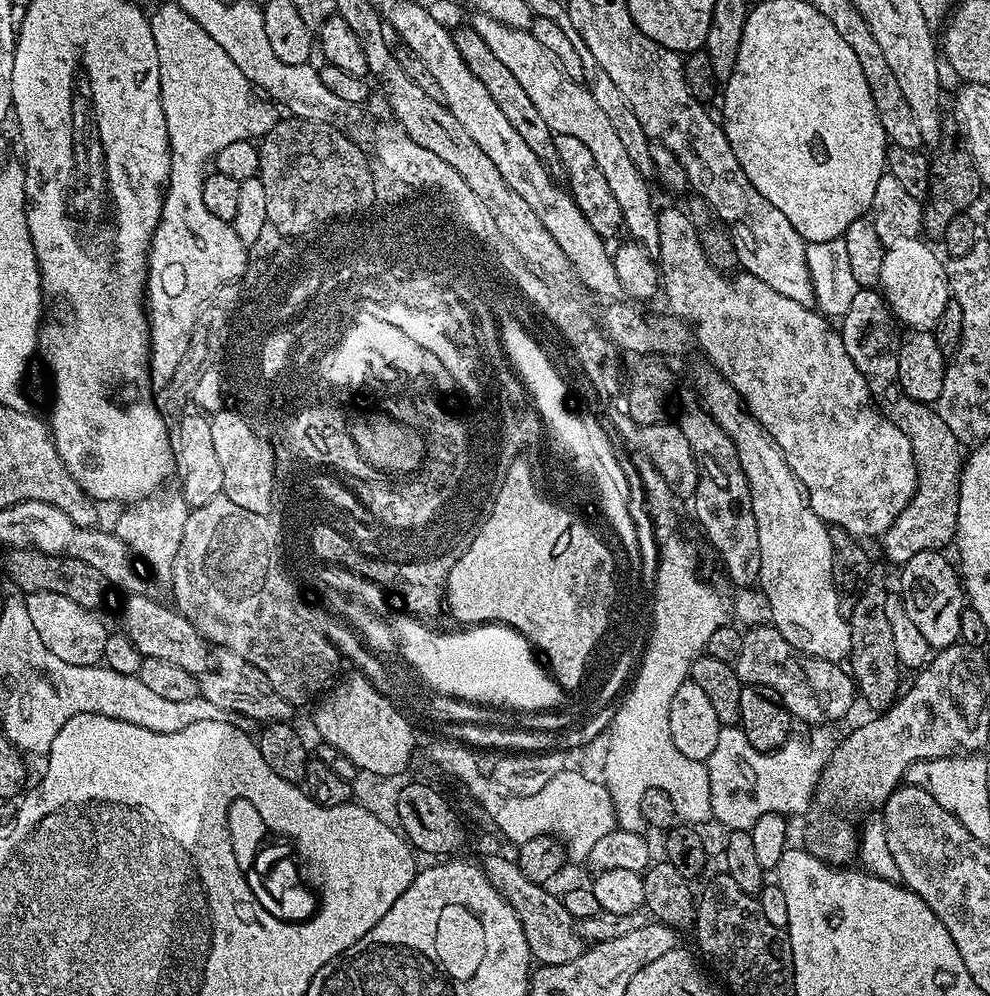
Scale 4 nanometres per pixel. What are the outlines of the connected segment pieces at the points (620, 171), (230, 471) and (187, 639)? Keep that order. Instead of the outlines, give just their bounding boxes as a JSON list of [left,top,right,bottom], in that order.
[[470,12,660,258],[210,408,276,515],[122,595,211,678]]

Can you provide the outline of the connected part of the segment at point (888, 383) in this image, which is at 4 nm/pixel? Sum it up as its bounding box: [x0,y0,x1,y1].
[838,288,962,566]

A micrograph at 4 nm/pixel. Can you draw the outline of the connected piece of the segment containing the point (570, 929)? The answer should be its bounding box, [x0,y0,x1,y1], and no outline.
[482,856,586,966]

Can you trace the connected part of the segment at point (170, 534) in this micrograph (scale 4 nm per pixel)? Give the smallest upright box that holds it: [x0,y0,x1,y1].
[114,490,190,582]

